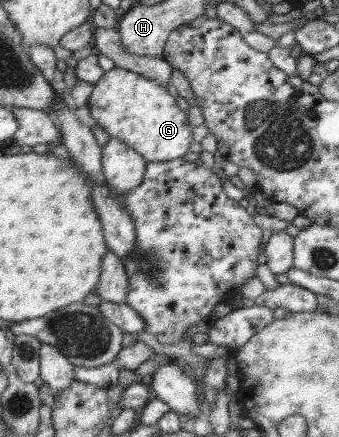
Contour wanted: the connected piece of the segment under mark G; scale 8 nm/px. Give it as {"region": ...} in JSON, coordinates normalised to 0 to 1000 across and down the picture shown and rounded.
{"region":[[[342,151],[313,162],[277,197],[260,249],[280,284],[307,293],[324,316],[354,316],[434,371],[537,364],[558,350],[569,288],[537,233],[504,220],[487,197]]]}

